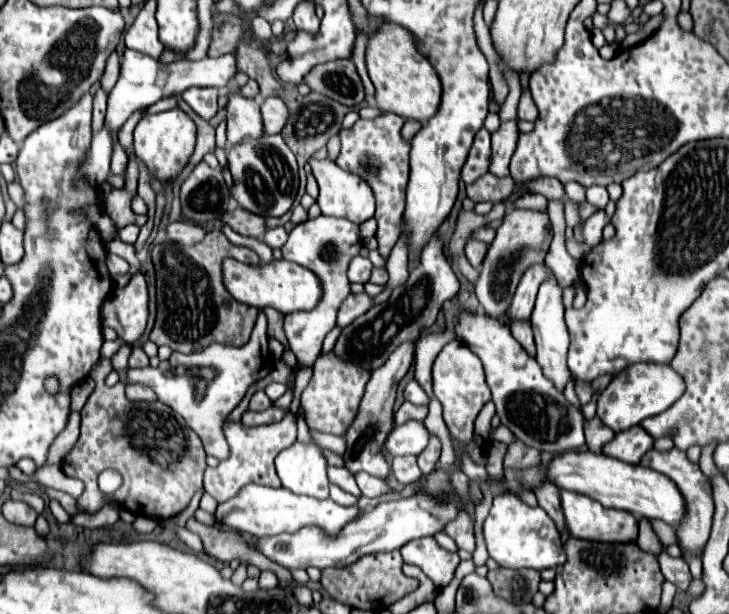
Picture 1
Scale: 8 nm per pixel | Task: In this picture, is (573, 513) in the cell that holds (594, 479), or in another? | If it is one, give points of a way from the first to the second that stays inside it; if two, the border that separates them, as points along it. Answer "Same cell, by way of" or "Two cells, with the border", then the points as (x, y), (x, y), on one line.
Two cells, with the border (559, 489), (573, 490), (580, 494), (586, 494), (586, 496), (594, 498), (594, 500), (603, 504), (606, 508), (626, 510), (626, 512), (637, 515)

